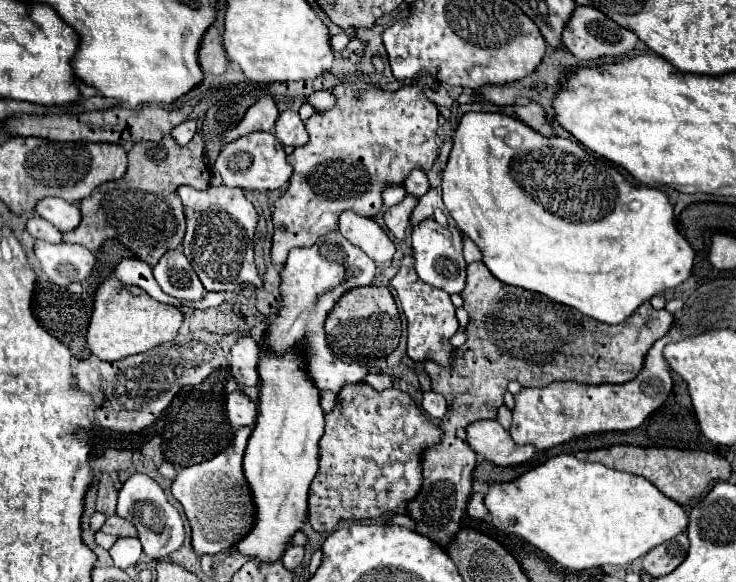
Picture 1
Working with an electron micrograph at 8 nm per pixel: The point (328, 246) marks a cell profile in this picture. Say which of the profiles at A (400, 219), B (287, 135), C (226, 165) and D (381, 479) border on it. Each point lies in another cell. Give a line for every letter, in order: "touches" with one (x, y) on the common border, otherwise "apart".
A: apart
B: apart
C: apart
D: touches (350, 383)

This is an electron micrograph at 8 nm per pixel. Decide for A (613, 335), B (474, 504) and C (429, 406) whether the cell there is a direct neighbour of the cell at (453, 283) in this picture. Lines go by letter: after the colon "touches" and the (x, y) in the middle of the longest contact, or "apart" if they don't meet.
A: touches (465, 278)
B: apart
C: apart

